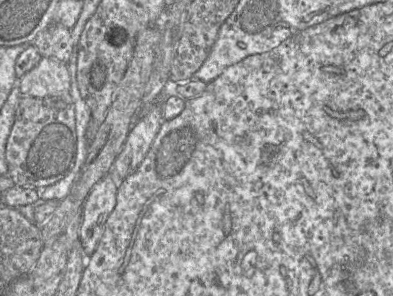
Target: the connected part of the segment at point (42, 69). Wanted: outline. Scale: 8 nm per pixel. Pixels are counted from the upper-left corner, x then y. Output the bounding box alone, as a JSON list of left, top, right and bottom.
[21,57,70,98]

